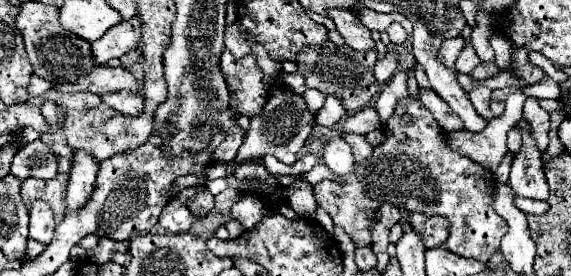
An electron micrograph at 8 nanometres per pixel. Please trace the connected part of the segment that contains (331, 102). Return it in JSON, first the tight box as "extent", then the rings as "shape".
{"extent":[315,96,347,126],"shape":[[[327,96],[323,106],[321,106],[321,110],[317,110],[317,114],[315,114],[315,124],[319,124],[319,126],[333,126],[345,114],[347,114],[347,110],[343,108],[341,100],[337,96]]]}

